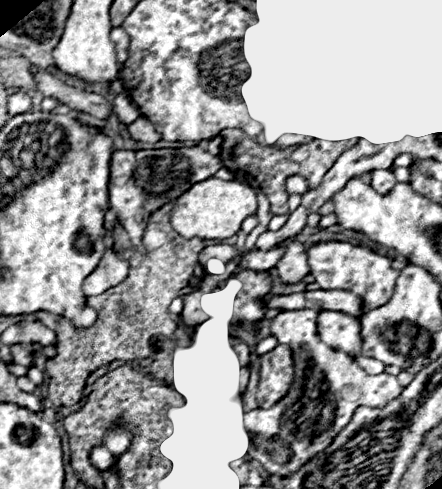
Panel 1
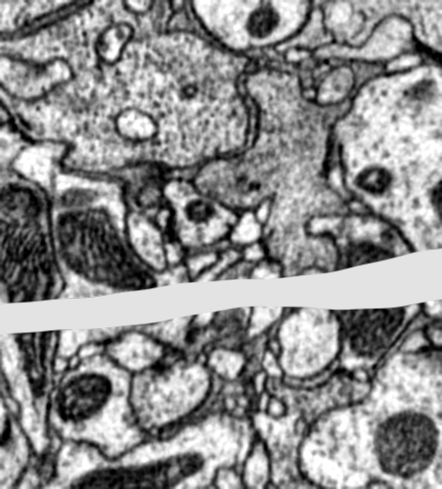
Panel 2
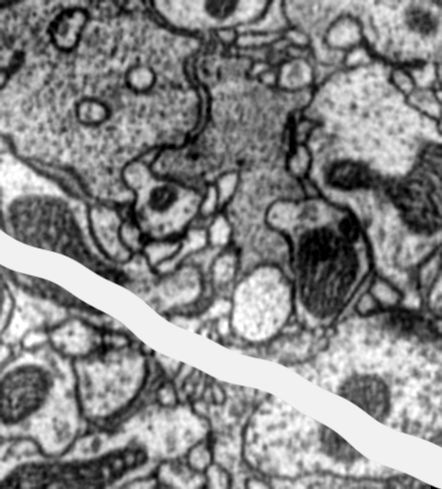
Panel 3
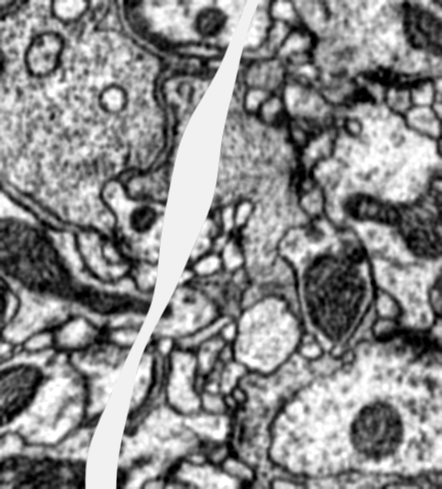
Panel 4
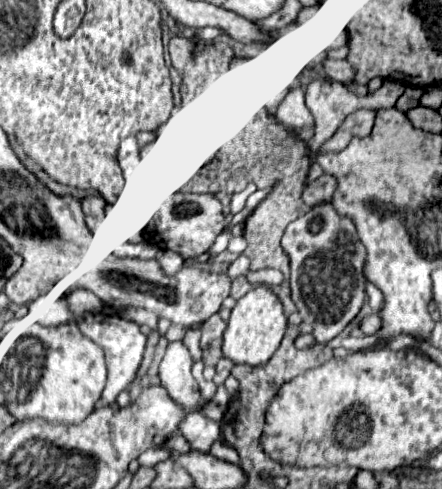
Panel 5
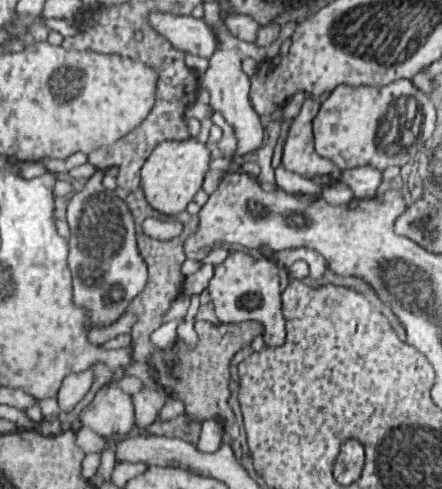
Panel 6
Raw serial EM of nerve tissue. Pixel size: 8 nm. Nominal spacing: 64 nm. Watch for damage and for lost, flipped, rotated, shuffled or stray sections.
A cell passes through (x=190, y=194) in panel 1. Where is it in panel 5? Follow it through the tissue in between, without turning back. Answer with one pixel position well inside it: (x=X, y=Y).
(x=255, y=328)

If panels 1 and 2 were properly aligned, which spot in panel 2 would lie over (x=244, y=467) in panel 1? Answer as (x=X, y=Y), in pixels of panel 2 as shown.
(x=92, y=162)

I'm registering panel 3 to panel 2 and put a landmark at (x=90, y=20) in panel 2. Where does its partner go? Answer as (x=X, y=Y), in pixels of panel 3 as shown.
(x=46, y=3)

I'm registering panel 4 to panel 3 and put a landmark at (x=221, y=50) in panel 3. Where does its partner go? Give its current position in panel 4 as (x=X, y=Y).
(x=200, y=71)

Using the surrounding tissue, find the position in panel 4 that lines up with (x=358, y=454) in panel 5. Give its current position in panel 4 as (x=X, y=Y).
(x=386, y=461)

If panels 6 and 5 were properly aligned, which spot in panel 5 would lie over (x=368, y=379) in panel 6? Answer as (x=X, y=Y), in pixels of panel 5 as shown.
(x=46, y=102)

